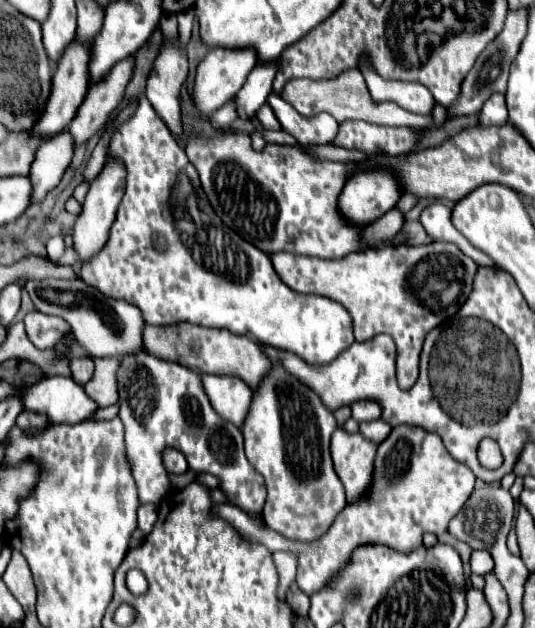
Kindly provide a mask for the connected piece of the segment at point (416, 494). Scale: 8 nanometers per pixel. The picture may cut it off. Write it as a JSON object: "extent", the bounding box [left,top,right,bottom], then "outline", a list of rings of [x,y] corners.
{"extent":[212,424,476,596],"outline":[[[400,424],[378,446],[368,492],[356,502],[346,504],[328,532],[316,542],[288,542],[282,534],[276,534],[276,530],[268,530],[266,524],[250,518],[230,504],[214,504],[212,514],[232,522],[238,534],[248,538],[248,542],[260,542],[270,552],[288,550],[296,554],[296,582],[308,596],[312,596],[316,590],[326,588],[326,584],[330,584],[332,578],[350,562],[352,552],[364,544],[382,544],[400,552],[412,552],[422,546],[422,536],[426,532],[436,536],[442,534],[448,528],[448,522],[470,498],[474,482],[476,476],[448,454],[440,436],[424,428]]]}

